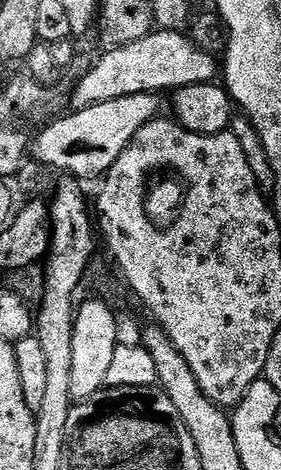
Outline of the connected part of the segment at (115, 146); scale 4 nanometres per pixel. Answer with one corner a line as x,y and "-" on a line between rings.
145,92
71,111
71,116
52,121
38,137
33,137
33,159
45,167
47,164
50,168
63,168
63,173
82,182
93,176
105,177
116,158
120,158
120,154
128,146
128,142
132,142
136,130
140,130
140,126
159,115
158,100
155,93

